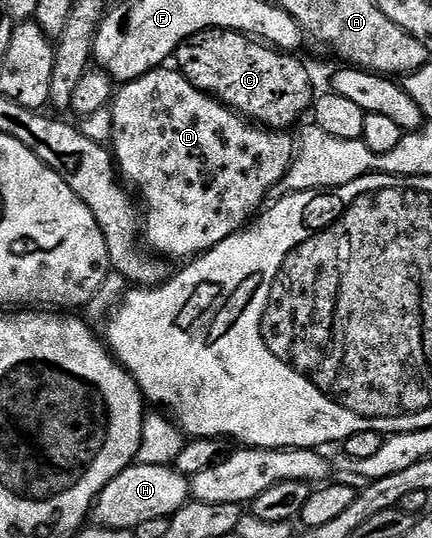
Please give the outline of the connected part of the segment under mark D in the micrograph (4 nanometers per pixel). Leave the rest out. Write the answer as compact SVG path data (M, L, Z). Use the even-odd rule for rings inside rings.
M170 66L153 68L148 74L144 74L140 78L130 80L128 83L121 85L112 97L112 103L108 108L108 115L110 118L108 140L112 145L112 155L116 171L119 177L131 189L138 188L143 202L146 203L146 212L144 208L144 215L140 220L141 243L153 255L159 258L171 258L170 256L175 256L176 259L183 259L182 261L185 261L187 258L193 258L203 252L207 252L209 248L215 248L217 244L224 242L224 238L234 235L235 232L241 232L243 228L247 227L255 219L259 209L267 203L266 195L273 188L277 189L281 185L283 178L286 177L287 170L289 170L290 165L296 159L295 137L293 140L290 134L287 134L285 131L267 130L247 120L239 112L234 112L226 104L222 104L220 101L215 100L213 96L209 96L207 92L201 92L196 86L192 86L192 82L188 82L184 79L181 72Z

